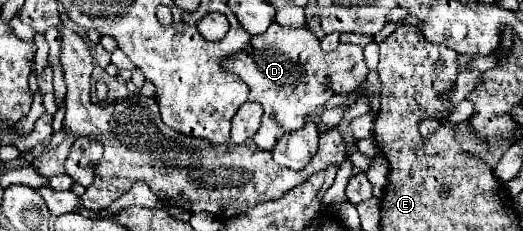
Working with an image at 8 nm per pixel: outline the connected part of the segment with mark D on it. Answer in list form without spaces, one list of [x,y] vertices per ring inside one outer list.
[[[273,21],[263,35],[251,37],[249,47],[251,56],[245,51],[237,55],[237,59],[227,59],[221,65],[225,71],[233,71],[233,75],[239,75],[239,79],[249,85],[249,101],[263,105],[263,123],[253,139],[261,149],[267,151],[273,149],[285,133],[305,127],[309,121],[307,117],[317,121],[331,95],[351,93],[367,79],[369,73],[363,47],[339,45],[339,49],[331,53],[323,53],[315,33],[307,27],[291,29]]]

